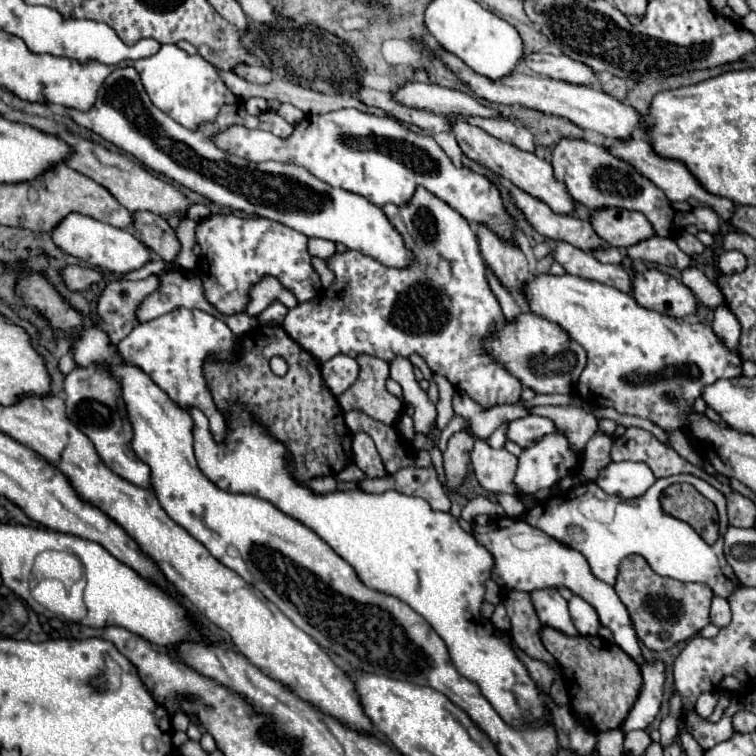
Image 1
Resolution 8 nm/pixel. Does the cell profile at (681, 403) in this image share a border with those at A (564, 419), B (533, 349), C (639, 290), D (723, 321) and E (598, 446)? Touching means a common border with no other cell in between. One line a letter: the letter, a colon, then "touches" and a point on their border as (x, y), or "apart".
A: touches (588, 403)
B: touches (570, 336)
C: touches (653, 309)
D: touches (721, 339)
E: apart

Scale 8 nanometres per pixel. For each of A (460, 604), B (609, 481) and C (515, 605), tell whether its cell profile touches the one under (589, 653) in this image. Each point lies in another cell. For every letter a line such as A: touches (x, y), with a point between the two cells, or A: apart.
A: touches (581, 720)
B: apart
C: touches (545, 648)

